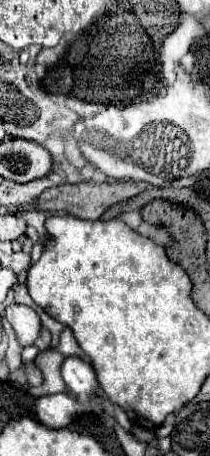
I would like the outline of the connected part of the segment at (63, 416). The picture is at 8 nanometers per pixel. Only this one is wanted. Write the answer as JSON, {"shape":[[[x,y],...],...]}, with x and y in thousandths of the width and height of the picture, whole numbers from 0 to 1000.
{"shape":[[[243,864],[243,868],[195,868],[176,873],[176,912],[186,925],[214,930],[224,939],[310,939],[329,934],[338,917],[357,908],[386,908],[424,895],[376,890],[367,877],[348,877],[319,864]]]}

